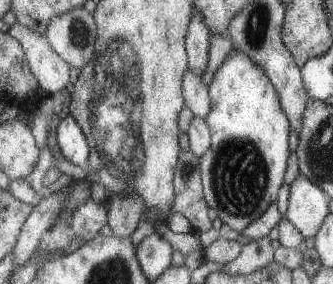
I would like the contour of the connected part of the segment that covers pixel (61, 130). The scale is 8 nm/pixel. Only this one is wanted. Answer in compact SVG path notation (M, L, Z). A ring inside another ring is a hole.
M71 115L59 120L55 135L59 154L72 165L83 168L89 157L89 143Z

